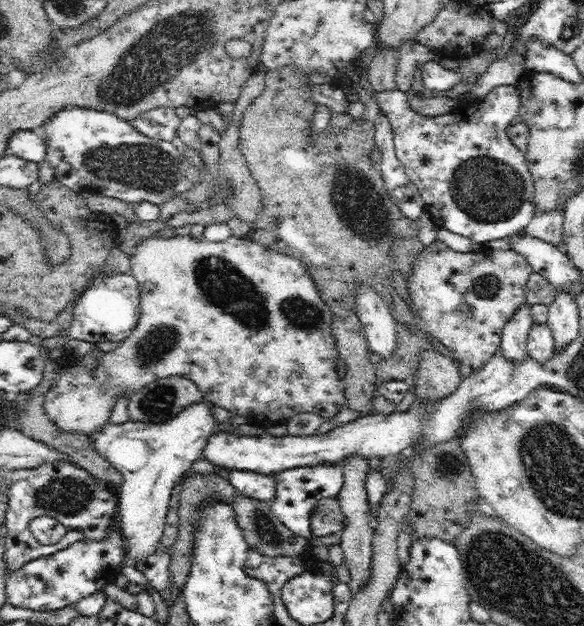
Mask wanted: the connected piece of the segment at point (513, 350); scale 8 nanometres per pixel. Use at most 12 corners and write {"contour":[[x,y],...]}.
{"contour":[[523,303],[502,329],[500,349],[513,362],[528,357],[534,323]]}

